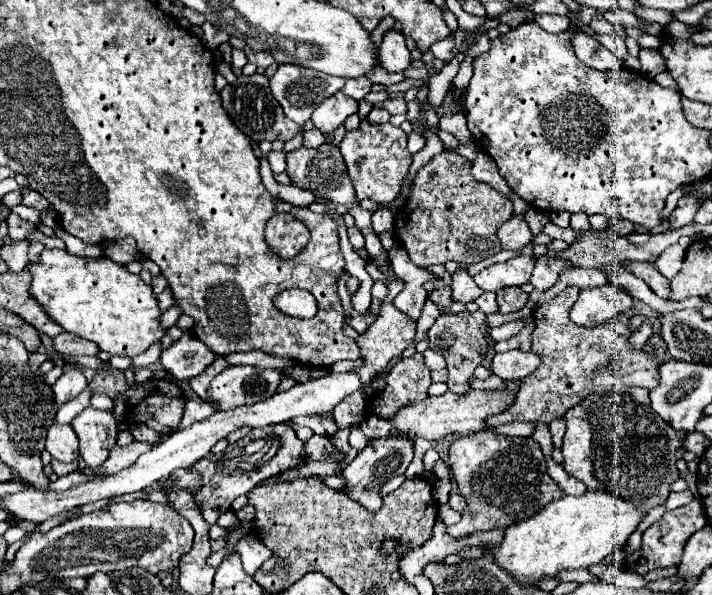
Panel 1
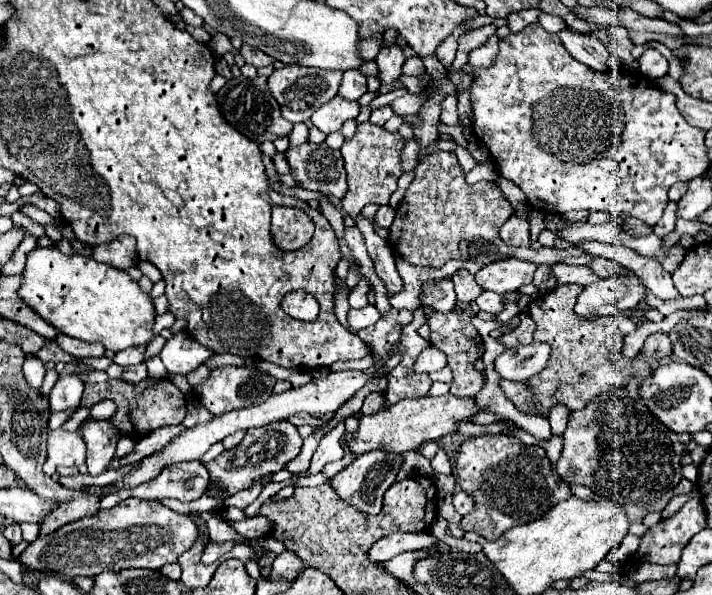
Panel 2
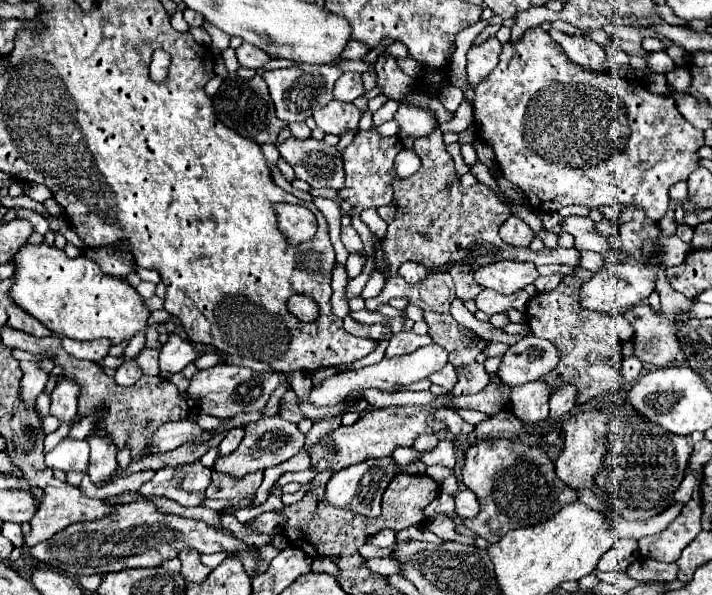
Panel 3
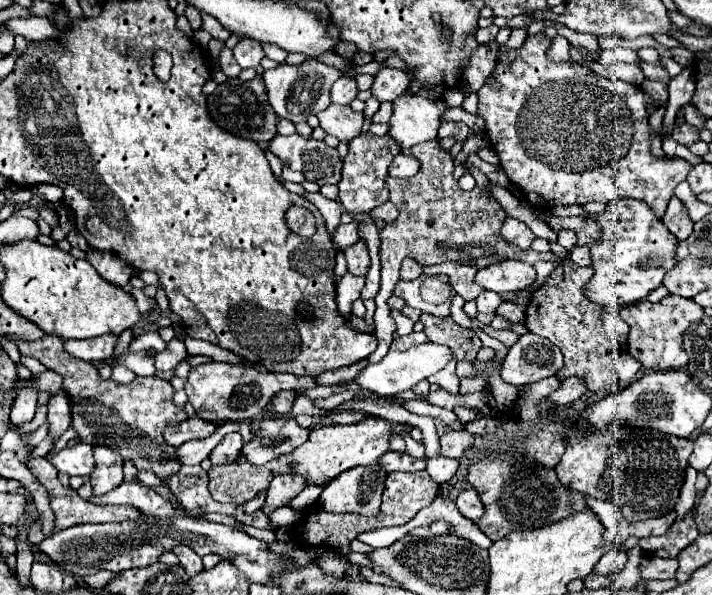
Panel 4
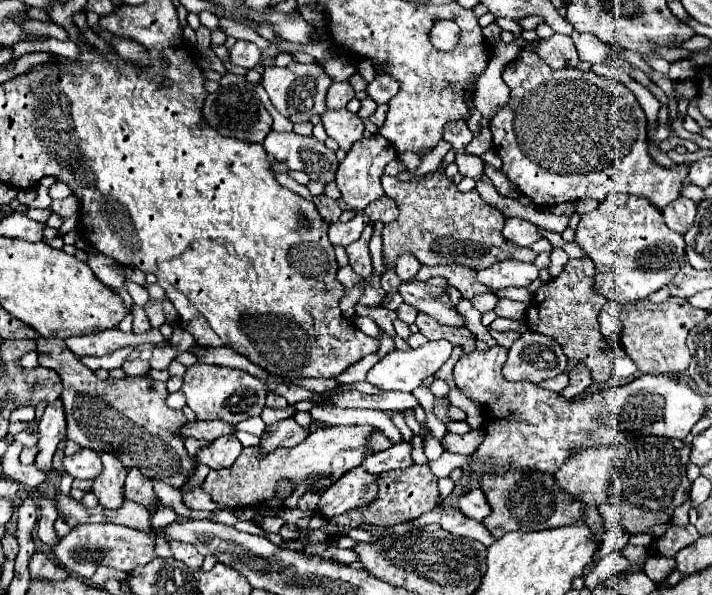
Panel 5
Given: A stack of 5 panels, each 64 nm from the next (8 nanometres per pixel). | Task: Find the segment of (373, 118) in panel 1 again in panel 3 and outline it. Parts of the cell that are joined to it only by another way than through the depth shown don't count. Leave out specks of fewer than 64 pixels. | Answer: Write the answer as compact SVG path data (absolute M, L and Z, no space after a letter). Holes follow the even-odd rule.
M388 100L378 112L374 112L374 126L392 120L394 114L396 114L396 108L398 108L398 102L396 100Z

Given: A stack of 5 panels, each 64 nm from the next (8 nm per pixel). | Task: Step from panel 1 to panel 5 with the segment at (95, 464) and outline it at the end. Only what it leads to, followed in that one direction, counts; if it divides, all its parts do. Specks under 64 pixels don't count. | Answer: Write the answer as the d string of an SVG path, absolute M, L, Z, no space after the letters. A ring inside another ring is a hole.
M100 454L104 472L100 478L94 480L92 492L96 494L102 508L120 508L124 504L124 480L126 480L126 468L116 460L112 454Z

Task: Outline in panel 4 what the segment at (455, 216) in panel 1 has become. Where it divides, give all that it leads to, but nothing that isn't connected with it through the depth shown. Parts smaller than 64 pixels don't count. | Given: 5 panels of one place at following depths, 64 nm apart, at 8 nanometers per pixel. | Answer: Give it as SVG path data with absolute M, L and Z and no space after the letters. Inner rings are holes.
M432 140L432 144L418 144L410 152L420 160L420 172L412 178L384 178L390 192L390 200L398 208L398 218L386 224L384 230L380 230L382 268L380 292L374 298L376 306L386 306L386 300L392 296L396 282L400 279L400 264L404 258L414 258L422 266L452 260L476 266L478 270L502 260L520 260L528 264L546 260L546 254L516 248L500 236L506 212L494 198L484 194L480 188L474 188L470 192L460 190L458 182L452 176L454 162L448 152L438 148L438 140Z

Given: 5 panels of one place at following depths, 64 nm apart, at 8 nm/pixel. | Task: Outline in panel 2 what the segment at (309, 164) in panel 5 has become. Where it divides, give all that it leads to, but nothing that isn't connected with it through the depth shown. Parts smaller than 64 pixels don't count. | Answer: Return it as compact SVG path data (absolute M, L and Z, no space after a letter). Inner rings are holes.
M304 142L300 146L288 146L284 156L292 168L294 180L302 188L324 192L336 200L344 196L348 186L340 150L330 150L324 142Z

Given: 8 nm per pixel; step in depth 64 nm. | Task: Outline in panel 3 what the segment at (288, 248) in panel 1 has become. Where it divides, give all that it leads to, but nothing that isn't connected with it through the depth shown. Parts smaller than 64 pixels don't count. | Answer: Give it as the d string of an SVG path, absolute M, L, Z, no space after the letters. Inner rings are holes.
M276 204L276 214L282 232L292 244L304 242L316 234L316 218L308 208L296 204Z

